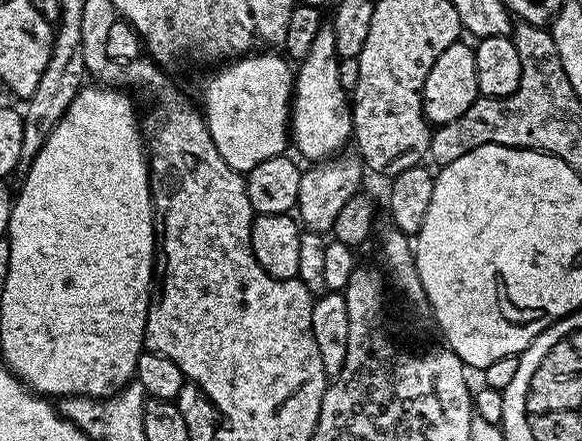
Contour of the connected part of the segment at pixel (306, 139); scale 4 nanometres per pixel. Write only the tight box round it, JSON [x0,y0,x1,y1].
[292,23,353,163]

